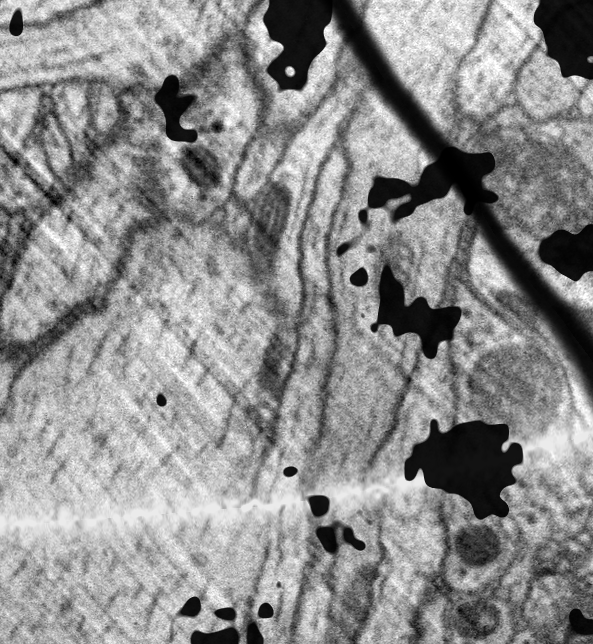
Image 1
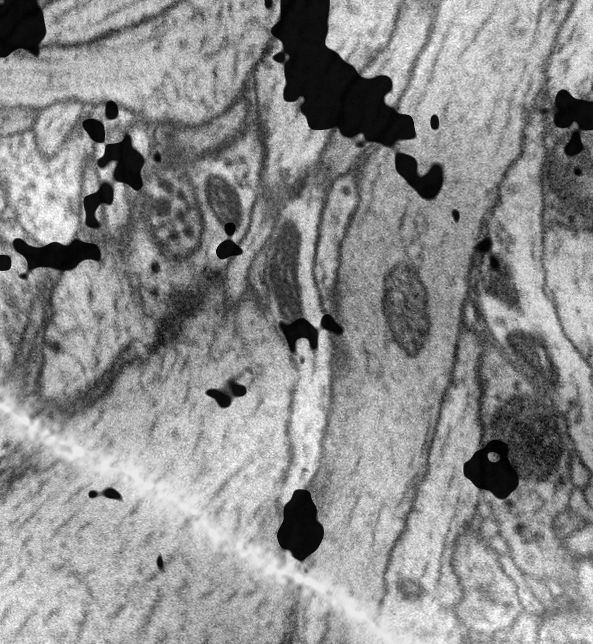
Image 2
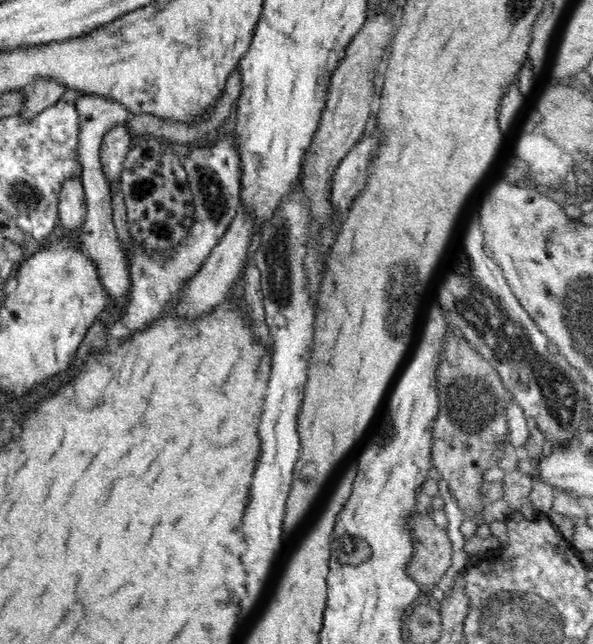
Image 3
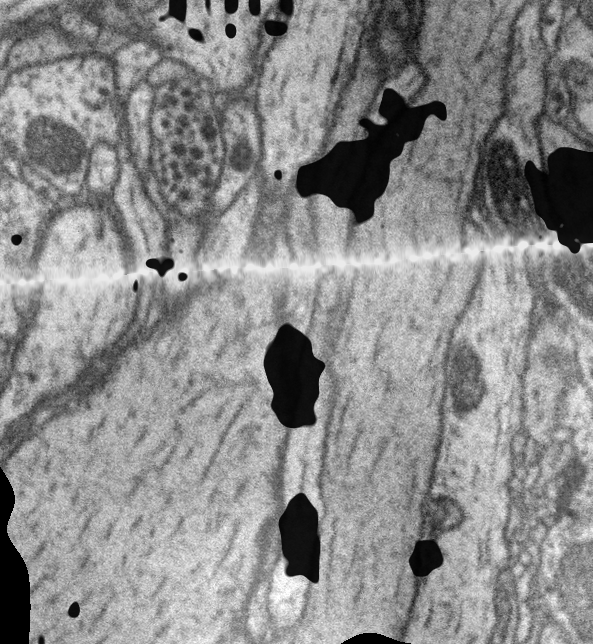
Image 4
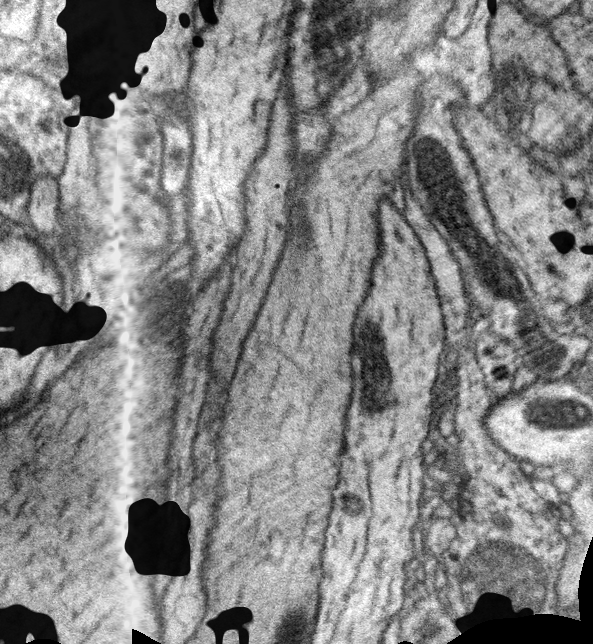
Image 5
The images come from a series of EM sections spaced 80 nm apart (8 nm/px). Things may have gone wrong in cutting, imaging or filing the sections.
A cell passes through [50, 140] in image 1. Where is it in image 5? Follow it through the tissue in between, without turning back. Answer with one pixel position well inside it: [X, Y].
[43, 212]

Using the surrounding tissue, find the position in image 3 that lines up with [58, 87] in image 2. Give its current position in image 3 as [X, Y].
[29, 78]

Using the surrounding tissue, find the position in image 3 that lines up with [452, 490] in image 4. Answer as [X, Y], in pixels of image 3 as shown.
[360, 527]

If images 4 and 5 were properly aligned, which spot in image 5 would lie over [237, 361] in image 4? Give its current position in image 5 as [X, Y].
[153, 342]

